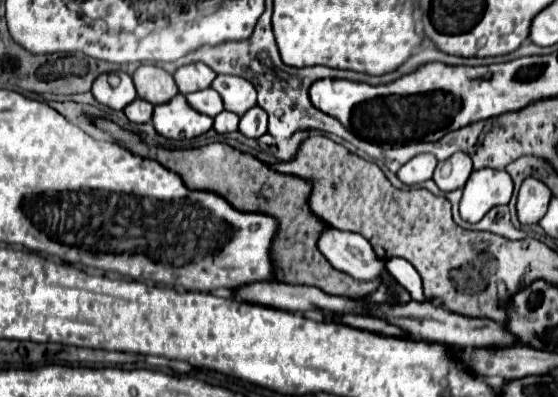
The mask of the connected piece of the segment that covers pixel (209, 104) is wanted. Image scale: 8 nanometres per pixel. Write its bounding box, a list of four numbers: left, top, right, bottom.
[186,89,224,117]

